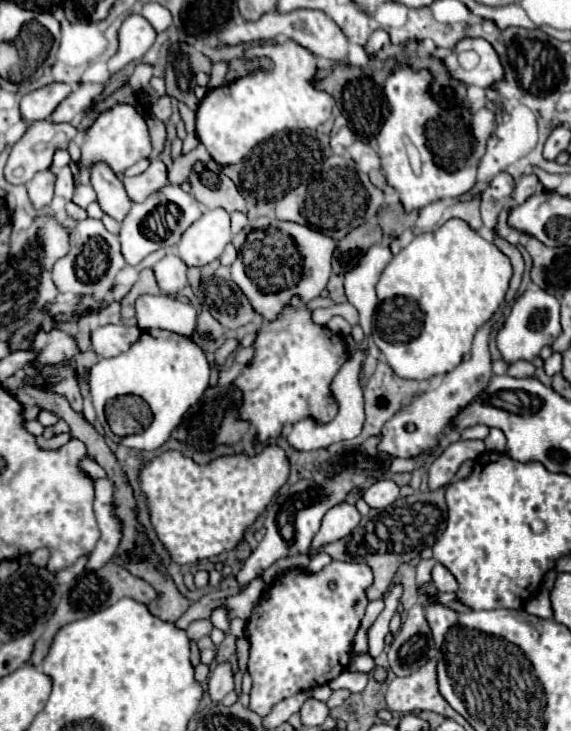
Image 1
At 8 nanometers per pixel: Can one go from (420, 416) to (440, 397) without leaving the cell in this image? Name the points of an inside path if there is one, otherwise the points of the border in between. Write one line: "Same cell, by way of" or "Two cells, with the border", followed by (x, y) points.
Same cell, by way of (436, 414)

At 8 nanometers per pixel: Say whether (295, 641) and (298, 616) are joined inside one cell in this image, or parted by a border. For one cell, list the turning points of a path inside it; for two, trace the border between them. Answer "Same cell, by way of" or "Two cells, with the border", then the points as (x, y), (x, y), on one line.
Same cell, by way of (305, 630)

